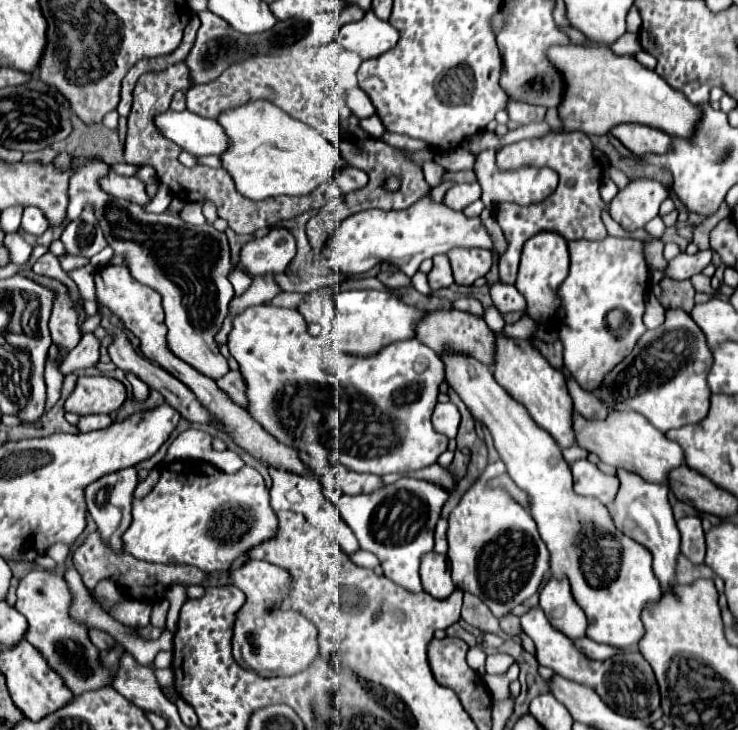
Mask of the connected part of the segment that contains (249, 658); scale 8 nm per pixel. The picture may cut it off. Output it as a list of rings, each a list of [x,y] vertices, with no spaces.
[[[249,559],[243,567],[231,573],[231,579],[247,595],[247,603],[237,613],[237,621],[233,629],[233,655],[237,663],[247,665],[249,669],[253,669],[263,677],[295,675],[307,669],[307,665],[319,653],[317,629],[301,613],[269,611],[271,605],[279,603],[287,595],[291,585],[289,573],[279,569],[277,565]]]

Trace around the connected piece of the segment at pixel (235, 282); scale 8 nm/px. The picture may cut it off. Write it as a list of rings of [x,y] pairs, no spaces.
[[[233,269],[233,271],[231,271],[229,281],[231,281],[231,285],[235,287],[235,297],[237,297],[237,295],[241,295],[241,293],[245,293],[245,291],[249,289],[249,285],[251,285],[251,277],[249,277],[249,275],[245,275],[243,271],[237,271],[237,269]]]

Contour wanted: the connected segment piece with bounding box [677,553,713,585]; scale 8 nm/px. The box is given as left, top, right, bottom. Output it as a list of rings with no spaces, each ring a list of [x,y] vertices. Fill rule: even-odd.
[[[681,553],[677,561],[677,583],[689,585],[701,577],[713,577],[713,571],[707,565],[691,565],[691,561]]]

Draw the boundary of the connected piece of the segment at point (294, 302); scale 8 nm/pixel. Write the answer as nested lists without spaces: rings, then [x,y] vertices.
[[[279,293],[275,297],[275,301],[271,301],[271,305],[279,305],[279,307],[287,307],[287,309],[297,309],[299,303],[303,301],[303,293]]]

